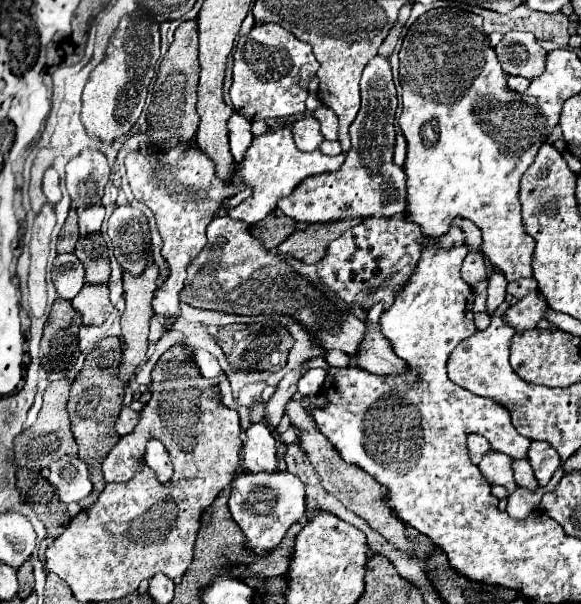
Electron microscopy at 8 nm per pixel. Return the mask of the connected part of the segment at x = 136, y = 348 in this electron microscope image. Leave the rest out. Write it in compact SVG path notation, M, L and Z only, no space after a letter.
M151 263L145 267L145 271L141 275L131 275L131 273L123 273L123 289L125 289L125 313L121 315L121 327L123 327L123 341L125 341L125 349L123 349L123 359L119 365L119 379L127 385L131 375L137 371L139 363L145 357L147 351L147 333L149 333L149 319L153 317L153 309L151 309L151 299L153 299L153 291L155 291L155 281L157 281L157 267Z

